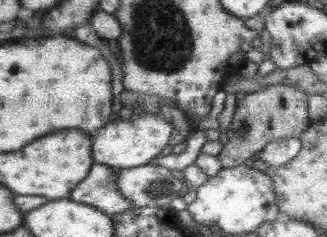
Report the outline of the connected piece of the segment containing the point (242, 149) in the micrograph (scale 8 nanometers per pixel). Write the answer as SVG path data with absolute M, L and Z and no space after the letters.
M277 84L249 92L247 96L237 99L234 116L228 127L219 128L220 132L229 134L227 143L223 144L221 152L216 156L222 168L235 168L249 160L274 140L287 137L299 137L311 124L308 116L308 94L293 86Z

